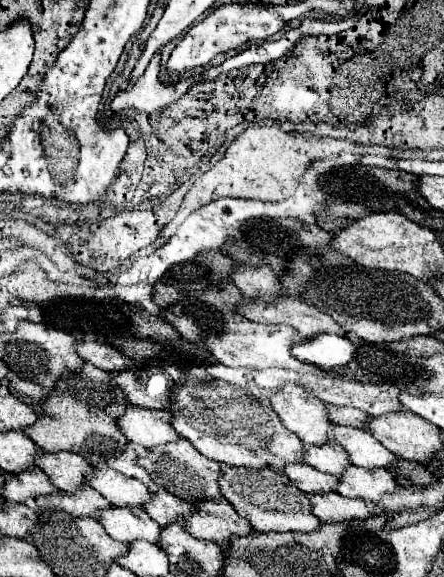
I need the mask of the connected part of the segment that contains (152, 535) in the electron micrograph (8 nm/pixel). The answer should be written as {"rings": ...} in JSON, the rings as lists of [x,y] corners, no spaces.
{"rings":[[[111,508],[101,514],[99,522],[107,534],[119,542],[131,544],[135,540],[145,540],[151,544],[161,544],[161,526],[151,520],[143,508]]]}

